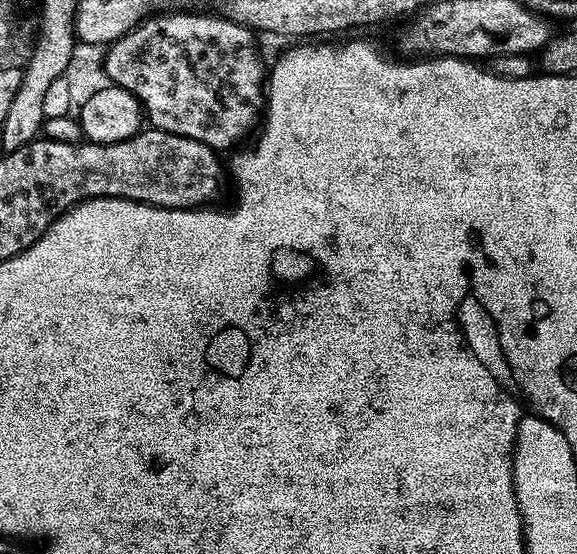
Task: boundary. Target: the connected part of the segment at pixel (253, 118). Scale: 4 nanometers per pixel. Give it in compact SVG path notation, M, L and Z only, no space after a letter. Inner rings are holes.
M172 10L169 12L155 13L142 24L136 25L132 31L127 32L122 38L115 40L113 44L107 45L107 53L104 59L104 68L111 79L111 83L117 88L124 88L127 92L133 92L136 99L140 101L142 110L146 115L149 125L163 132L178 134L186 138L194 138L206 146L217 150L228 148L239 140L244 140L252 131L255 133L261 127L262 117L266 112L266 67L260 61L260 52L256 48L257 37L253 29L235 22L231 17L221 13L210 12L188 12L189 10Z

